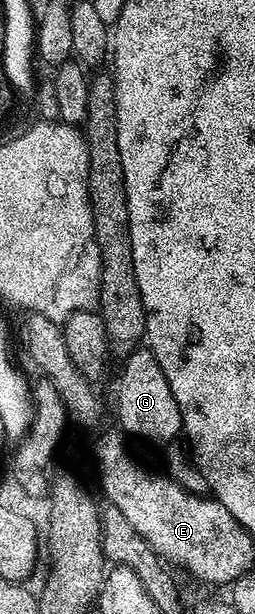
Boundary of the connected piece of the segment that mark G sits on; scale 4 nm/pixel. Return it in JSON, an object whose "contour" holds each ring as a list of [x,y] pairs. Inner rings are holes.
{"contour":[[[134,348],[124,359],[125,367],[121,370],[121,379],[117,382],[117,418],[120,429],[126,435],[134,434],[147,441],[163,440],[172,443],[176,434],[182,433],[179,404],[175,404],[175,396],[171,396],[171,384],[167,384],[167,376],[163,376],[163,368],[159,368],[159,360],[147,348]]]}

